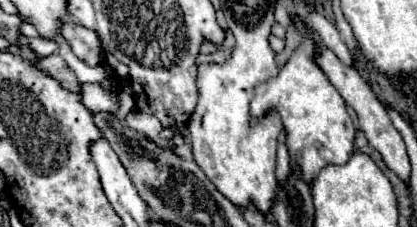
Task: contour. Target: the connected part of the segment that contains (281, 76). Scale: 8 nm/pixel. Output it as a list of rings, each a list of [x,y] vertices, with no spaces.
[[[304,38],[292,52],[288,62],[280,68],[278,76],[262,82],[254,90],[250,104],[252,118],[258,120],[270,110],[278,110],[286,130],[286,146],[290,150],[290,164],[302,166],[302,178],[312,182],[316,174],[328,164],[344,164],[354,152],[354,124],[346,110],[344,98],[328,82],[322,68],[316,64],[316,42]]]

